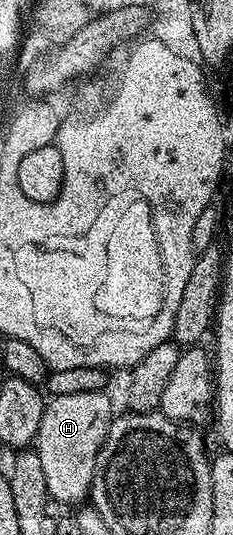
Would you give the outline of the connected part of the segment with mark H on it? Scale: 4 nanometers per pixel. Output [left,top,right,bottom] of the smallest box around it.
[33,391,113,506]

